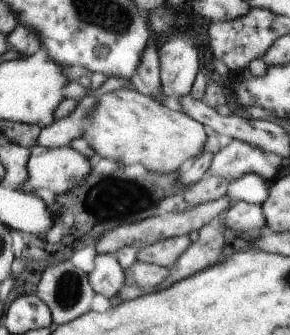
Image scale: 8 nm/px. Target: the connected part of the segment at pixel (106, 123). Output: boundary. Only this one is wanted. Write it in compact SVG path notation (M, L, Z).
M122 89L98 95L98 104L88 114L82 138L86 142L90 140L90 148L108 160L141 164L146 170L161 175L172 174L187 160L200 156L210 133L204 124L184 111L171 110L150 94Z

